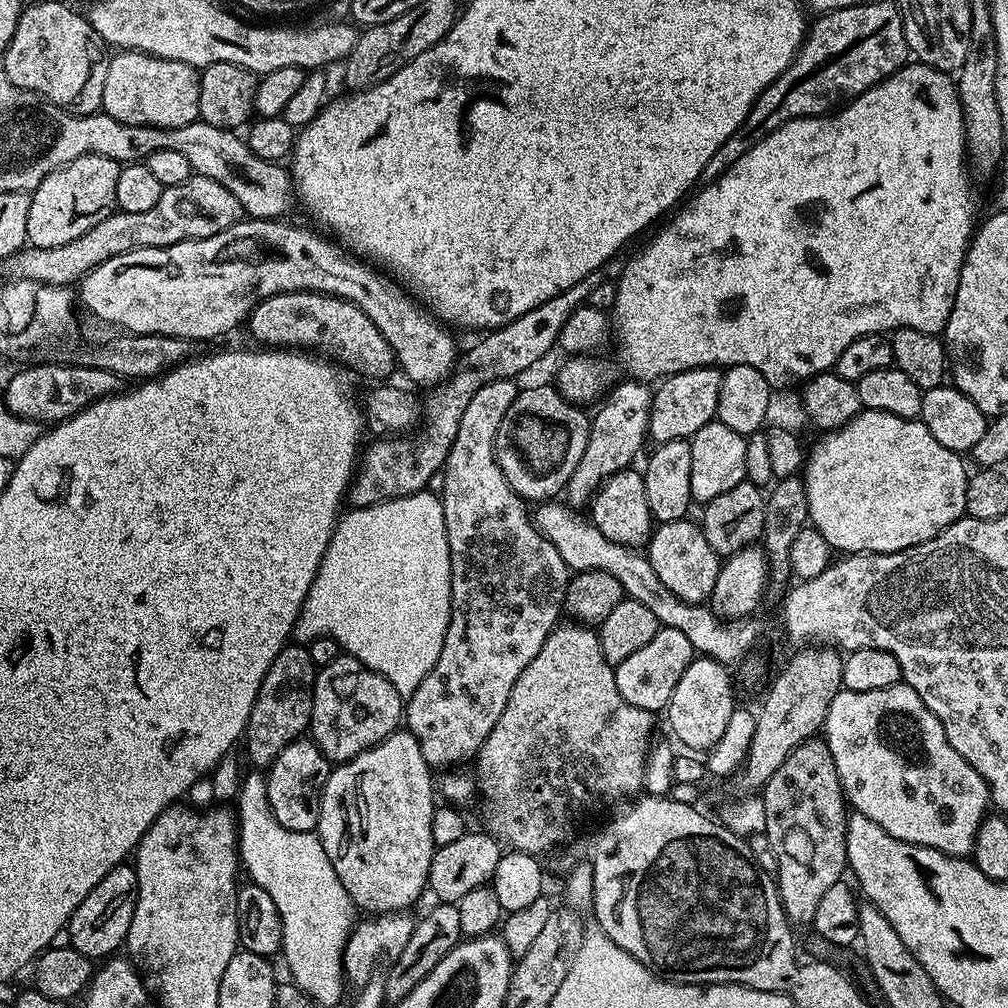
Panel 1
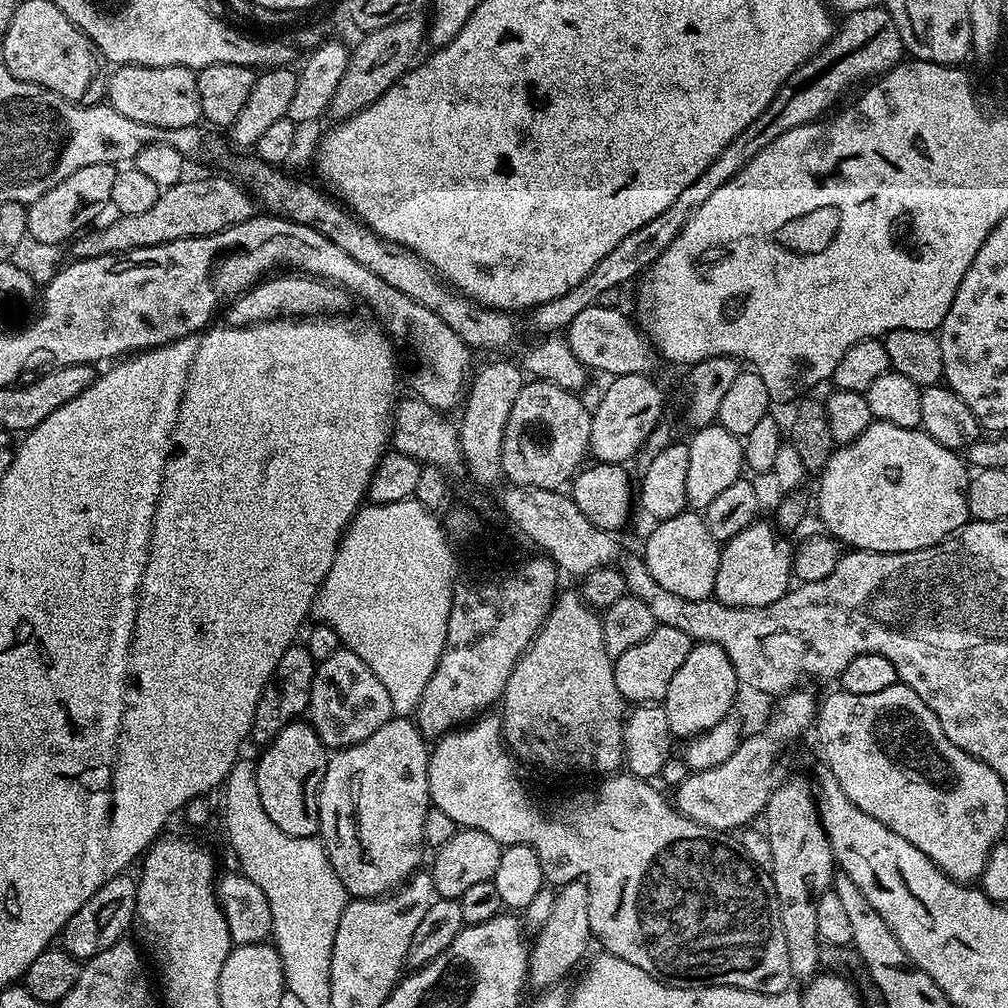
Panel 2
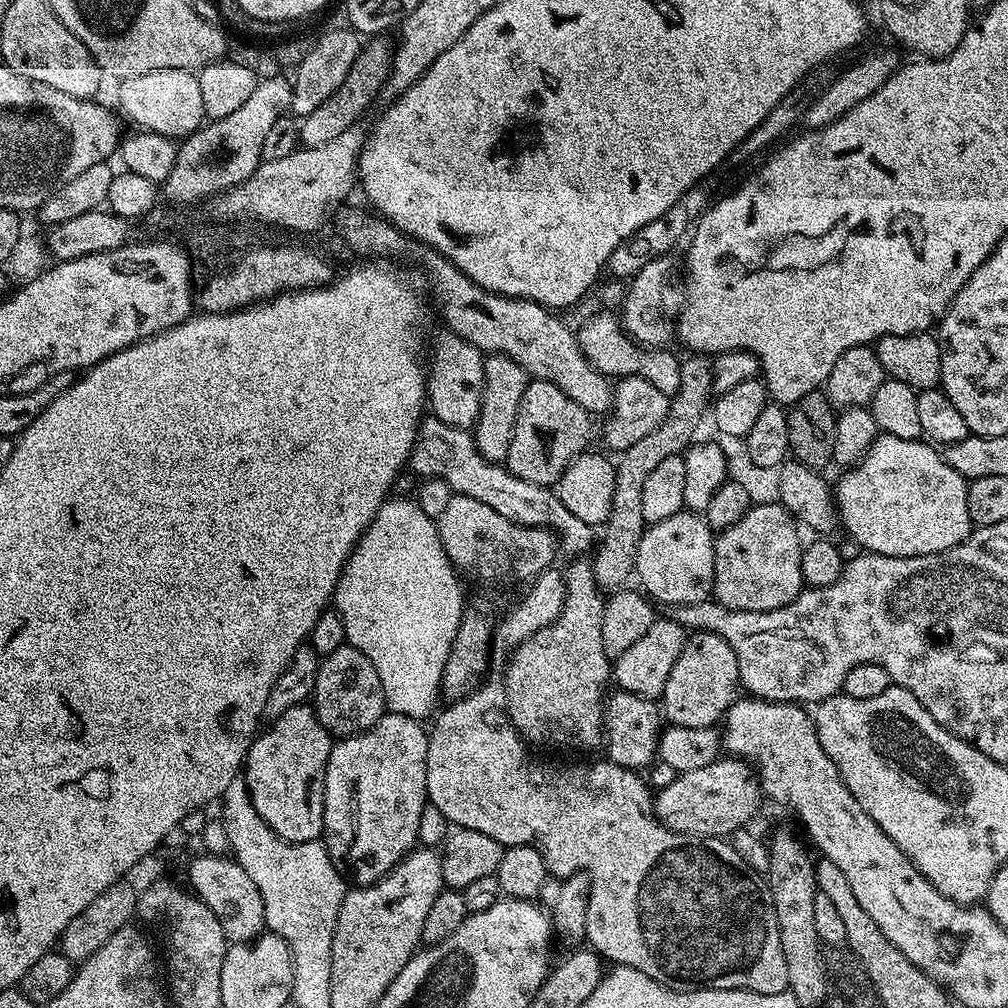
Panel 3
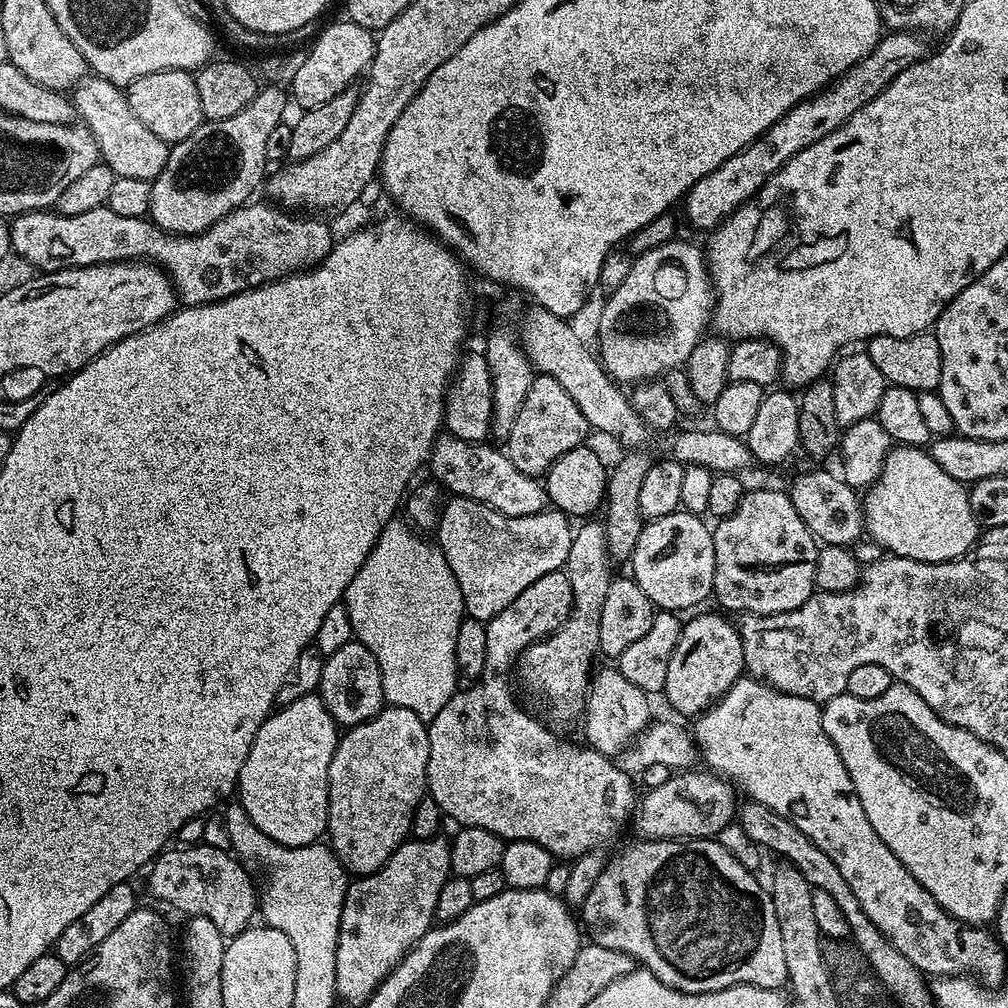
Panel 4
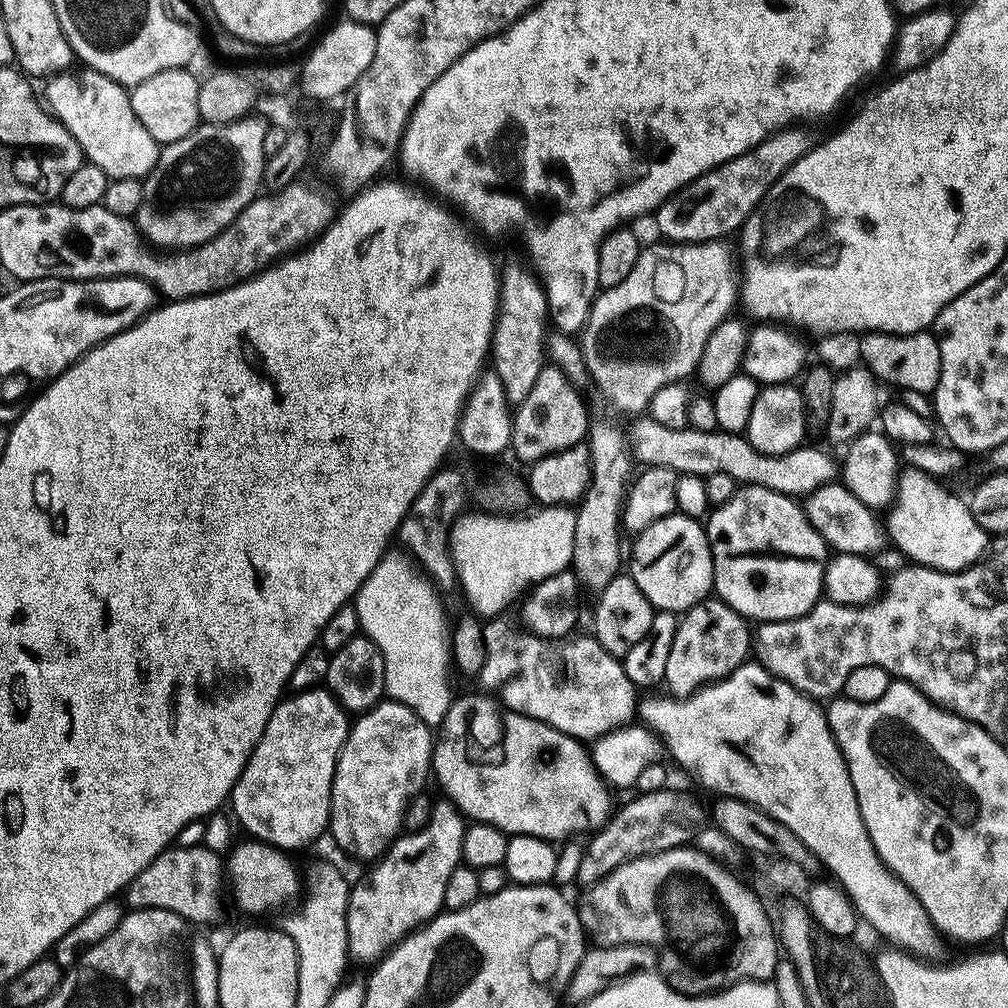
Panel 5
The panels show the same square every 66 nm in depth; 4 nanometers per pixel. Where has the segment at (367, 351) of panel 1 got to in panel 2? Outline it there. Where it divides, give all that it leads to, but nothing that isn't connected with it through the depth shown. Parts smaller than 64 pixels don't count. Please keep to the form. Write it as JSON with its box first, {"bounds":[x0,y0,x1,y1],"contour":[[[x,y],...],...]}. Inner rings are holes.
{"bounds":[223,274,354,328],"contour":[[[276,274],[265,278],[247,292],[241,292],[223,311],[223,323],[230,328],[245,328],[251,324],[264,324],[267,320],[284,318],[316,318],[321,314],[340,314],[343,308],[354,304],[353,297],[335,284],[303,274]]]}

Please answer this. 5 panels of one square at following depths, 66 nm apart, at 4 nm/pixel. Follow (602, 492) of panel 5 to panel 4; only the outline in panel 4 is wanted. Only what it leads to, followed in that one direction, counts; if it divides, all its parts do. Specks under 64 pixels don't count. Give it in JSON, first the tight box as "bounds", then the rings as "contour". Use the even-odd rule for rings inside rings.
{"bounds":[518,522,614,720],"contour":[[[592,522],[581,523],[584,525],[573,531],[570,552],[562,569],[573,591],[573,608],[569,616],[556,632],[525,649],[518,661],[518,674],[520,672],[525,686],[538,699],[545,700],[554,715],[564,720],[572,720],[575,716],[577,719],[584,711],[584,698],[594,675],[592,655],[597,655],[600,647],[598,626],[602,622],[602,605],[614,579],[614,564],[608,554],[604,525],[588,523]]]}

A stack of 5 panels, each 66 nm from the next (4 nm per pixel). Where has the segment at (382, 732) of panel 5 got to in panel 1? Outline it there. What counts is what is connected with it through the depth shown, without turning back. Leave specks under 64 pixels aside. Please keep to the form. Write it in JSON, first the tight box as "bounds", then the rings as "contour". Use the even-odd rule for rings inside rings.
{"bounds":[316,730,438,914],"contour":[[[407,730],[392,732],[387,738],[375,744],[370,750],[358,754],[353,760],[337,763],[335,767],[329,771],[328,781],[320,795],[320,817],[316,823],[316,832],[322,842],[322,846],[326,850],[326,858],[330,858],[330,866],[334,866],[334,874],[338,874],[342,886],[346,886],[346,894],[350,894],[350,898],[357,909],[364,911],[365,908],[365,913],[368,914],[402,912],[411,909],[411,904],[414,903],[420,895],[425,895],[428,886],[432,854],[437,849],[434,836],[430,834],[432,815],[436,807],[438,807],[437,801],[432,801],[432,792],[434,796],[433,769],[428,767],[426,758],[422,758],[422,750],[418,746],[418,742],[413,738],[411,732]]]}

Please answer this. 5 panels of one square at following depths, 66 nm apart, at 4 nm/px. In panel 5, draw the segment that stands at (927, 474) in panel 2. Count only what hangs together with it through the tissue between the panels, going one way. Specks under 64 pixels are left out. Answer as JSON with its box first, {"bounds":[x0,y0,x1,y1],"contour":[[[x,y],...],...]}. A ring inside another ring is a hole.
{"bounds":[886,467,990,572],"contour":[[[905,467],[899,473],[894,507],[887,513],[888,520],[886,518],[887,539],[892,548],[909,556],[912,564],[943,572],[961,572],[985,559],[990,548],[990,534],[974,522],[974,514],[963,495],[955,496],[939,484],[937,477],[928,476],[921,469]]]}

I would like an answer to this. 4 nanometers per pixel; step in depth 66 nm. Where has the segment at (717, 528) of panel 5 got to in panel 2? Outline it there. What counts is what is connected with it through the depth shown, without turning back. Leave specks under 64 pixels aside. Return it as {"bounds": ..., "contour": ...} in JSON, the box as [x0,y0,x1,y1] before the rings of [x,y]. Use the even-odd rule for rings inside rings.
{"bounds":[715,523,794,608],"contour":[[[771,523],[746,526],[734,538],[723,541],[716,575],[715,599],[735,608],[761,608],[778,602],[788,593],[794,580],[791,547],[783,544],[781,533]]]}

